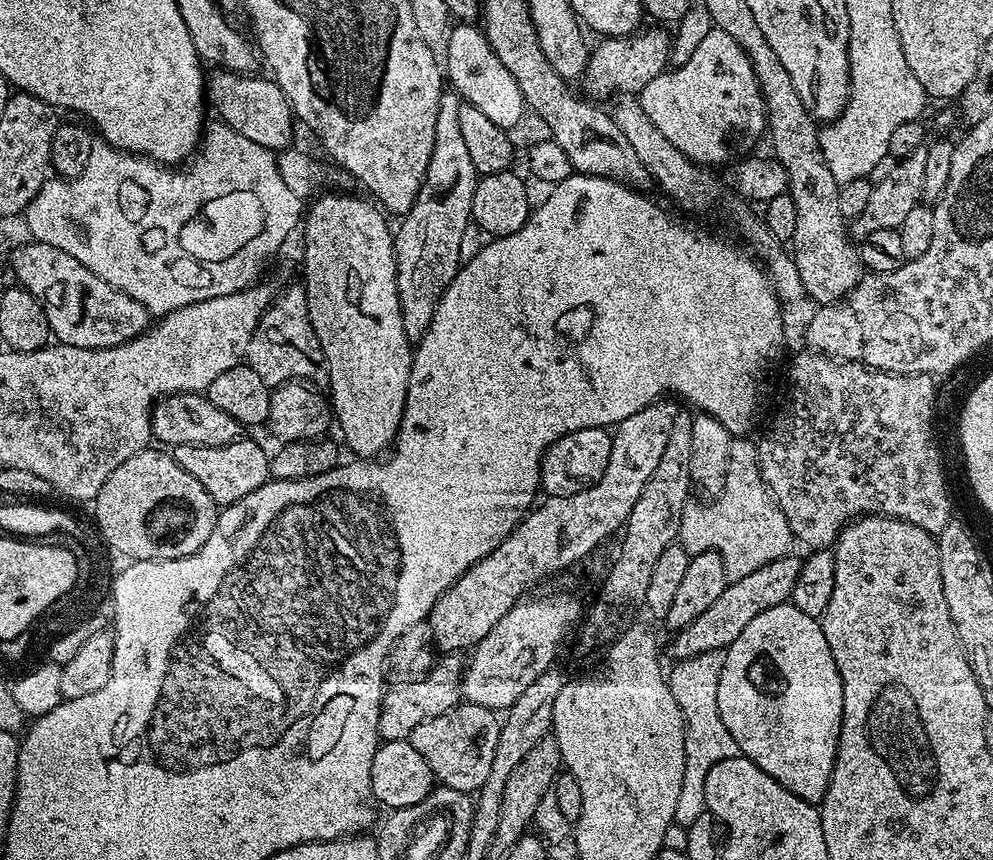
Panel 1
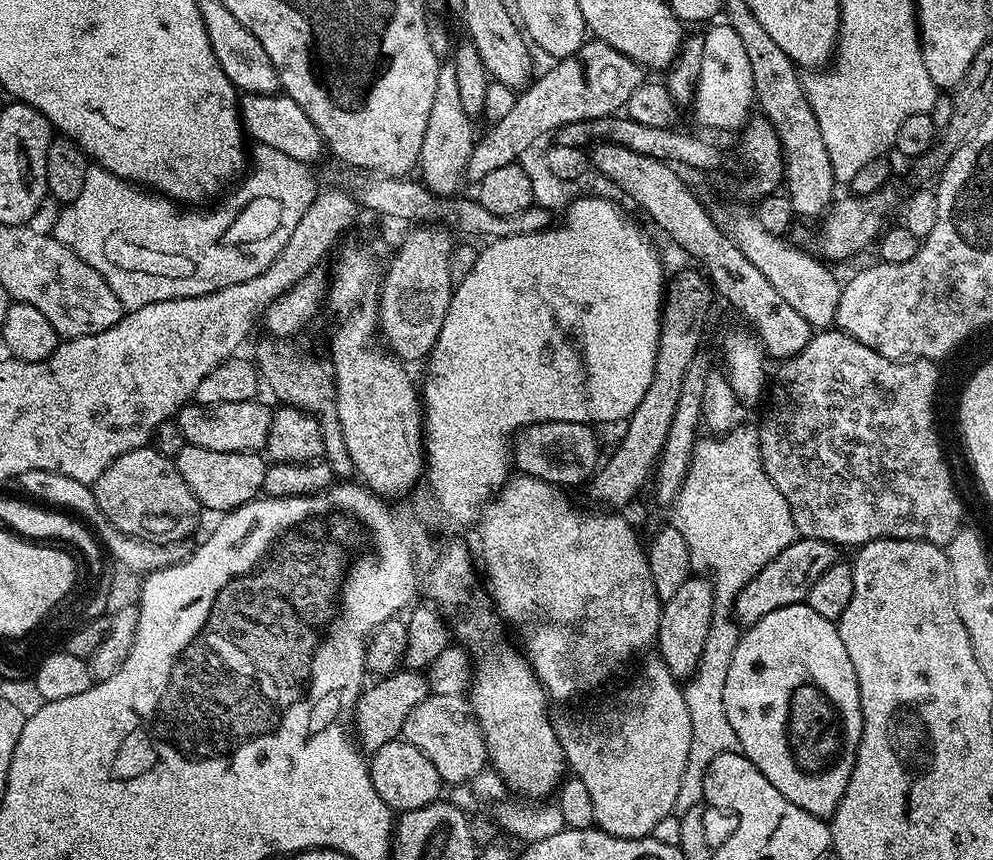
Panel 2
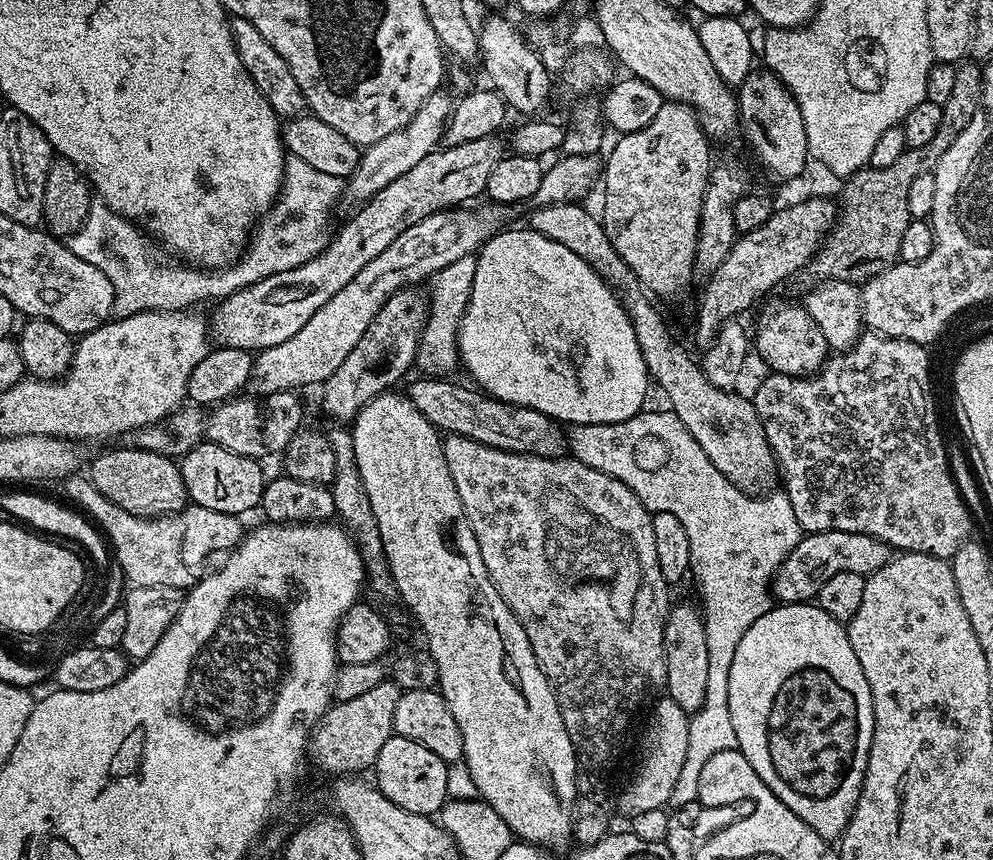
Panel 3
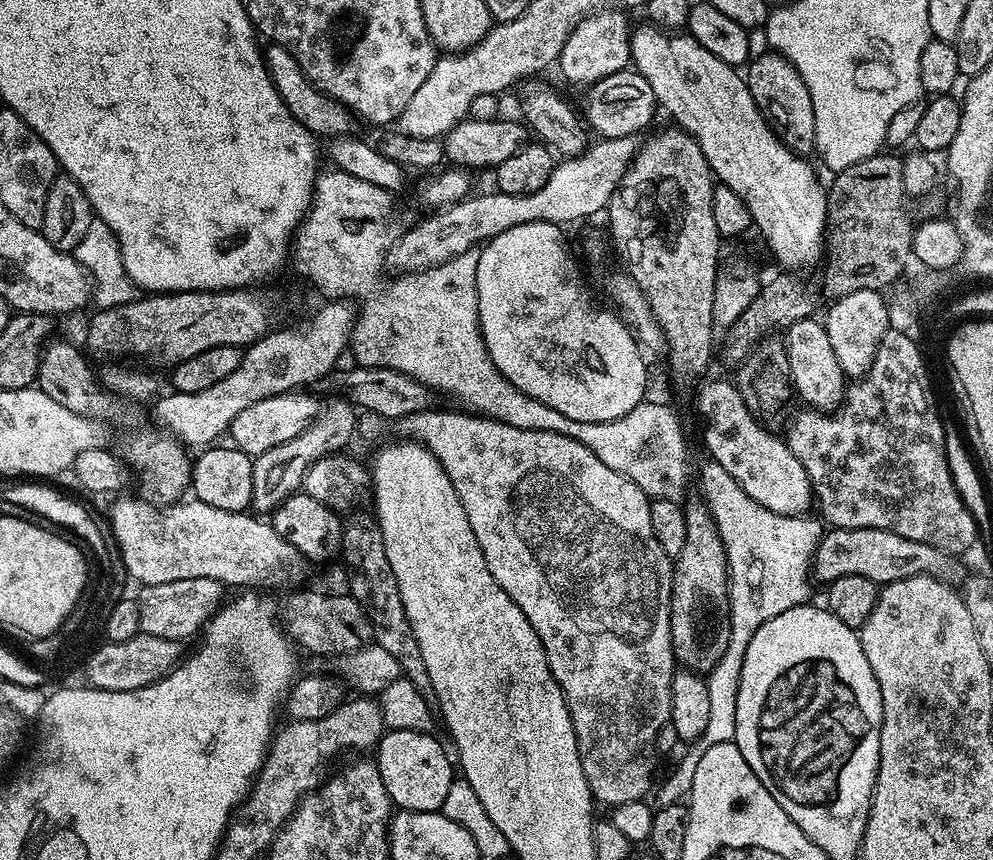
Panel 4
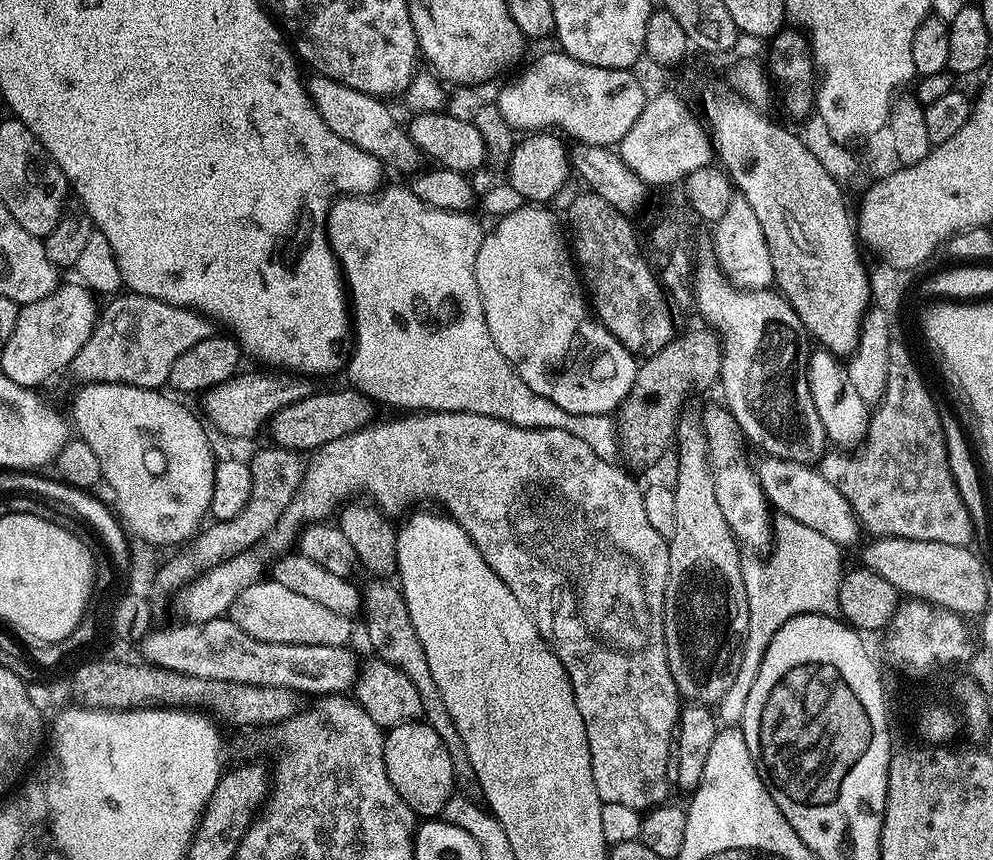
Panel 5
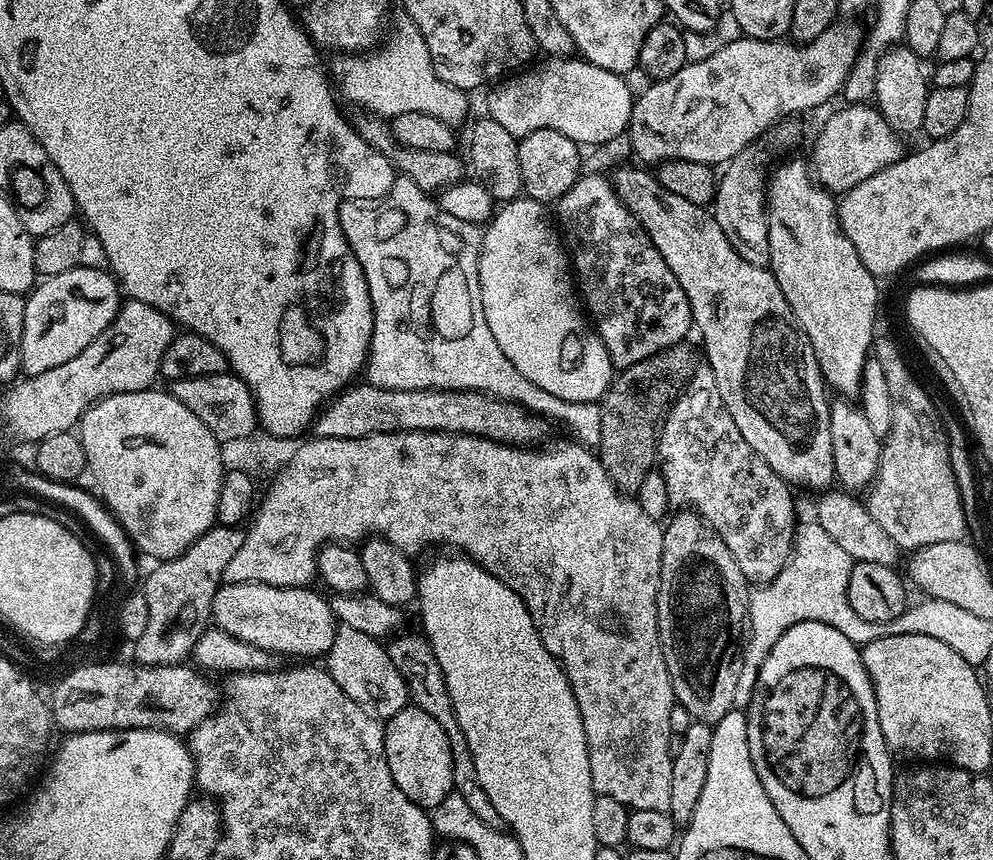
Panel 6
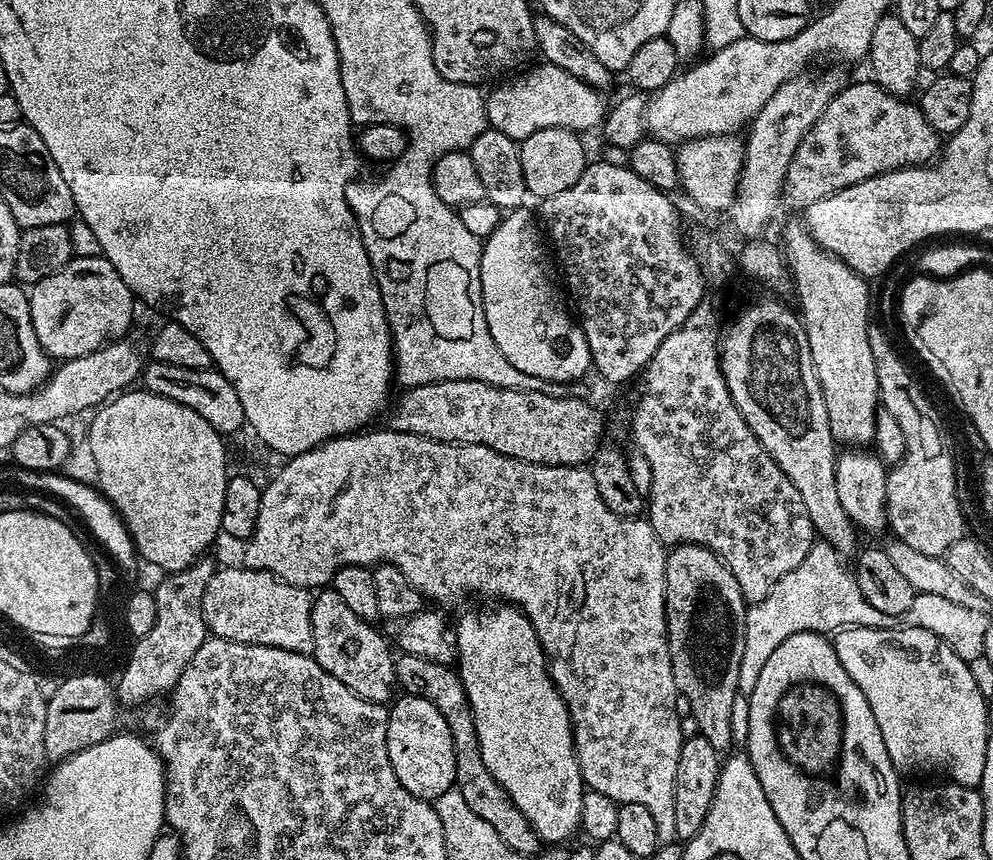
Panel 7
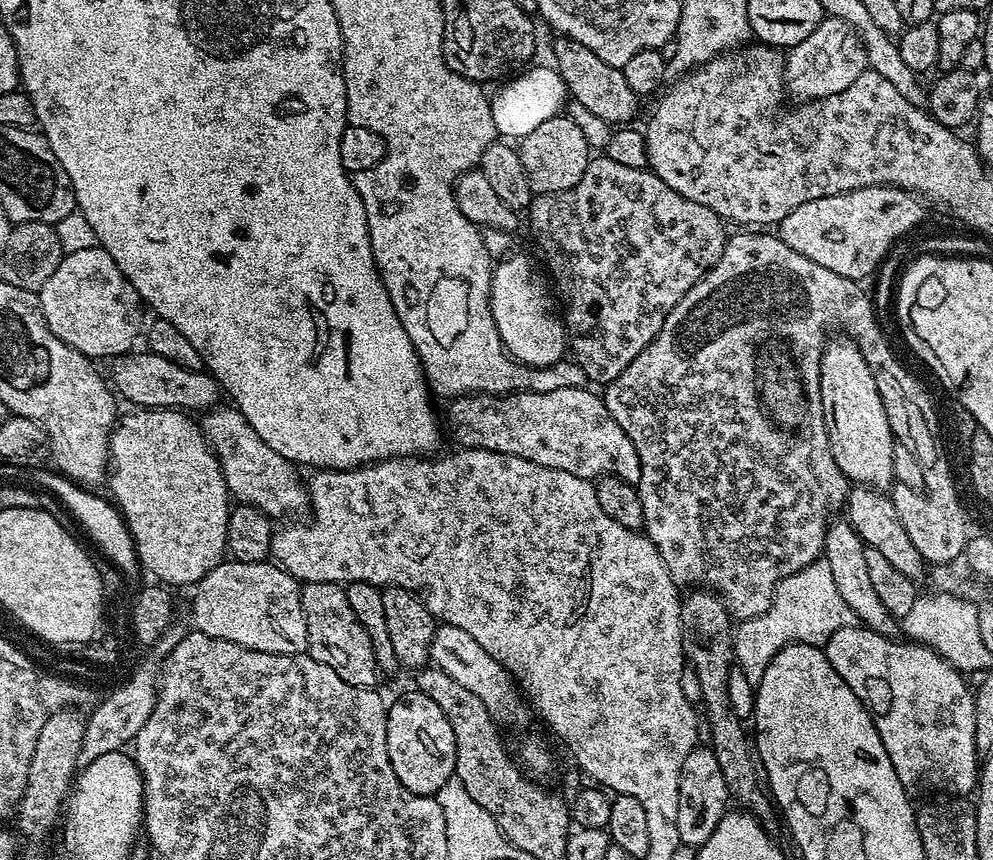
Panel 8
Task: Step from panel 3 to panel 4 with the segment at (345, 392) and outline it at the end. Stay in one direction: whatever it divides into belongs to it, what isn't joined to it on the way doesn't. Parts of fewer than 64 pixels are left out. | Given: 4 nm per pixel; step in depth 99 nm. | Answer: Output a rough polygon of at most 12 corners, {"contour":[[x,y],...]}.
{"contour":[[328,398],[310,426],[252,462],[251,511],[271,514],[306,470],[358,432],[349,400]]}

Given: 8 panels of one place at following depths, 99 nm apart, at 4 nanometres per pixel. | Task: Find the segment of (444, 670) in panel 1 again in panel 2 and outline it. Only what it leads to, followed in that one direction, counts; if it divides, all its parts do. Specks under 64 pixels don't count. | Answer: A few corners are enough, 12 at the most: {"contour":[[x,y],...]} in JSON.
{"contour":[[397,670],[361,691],[354,713],[368,754],[403,733],[430,694],[425,673]]}

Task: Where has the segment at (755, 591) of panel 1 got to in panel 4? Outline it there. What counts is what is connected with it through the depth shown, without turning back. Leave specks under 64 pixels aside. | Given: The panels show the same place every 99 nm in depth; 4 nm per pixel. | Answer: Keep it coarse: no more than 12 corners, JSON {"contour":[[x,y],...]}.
{"contour":[[832,528],[810,572],[883,586],[947,577],[949,553],[890,530]]}

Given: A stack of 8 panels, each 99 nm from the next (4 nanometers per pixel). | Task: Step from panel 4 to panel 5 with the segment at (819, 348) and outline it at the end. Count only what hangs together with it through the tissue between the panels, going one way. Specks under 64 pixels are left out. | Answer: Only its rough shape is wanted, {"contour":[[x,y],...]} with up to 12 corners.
{"contour":[[830,351],[808,357],[814,406],[829,441],[855,450],[870,404]]}

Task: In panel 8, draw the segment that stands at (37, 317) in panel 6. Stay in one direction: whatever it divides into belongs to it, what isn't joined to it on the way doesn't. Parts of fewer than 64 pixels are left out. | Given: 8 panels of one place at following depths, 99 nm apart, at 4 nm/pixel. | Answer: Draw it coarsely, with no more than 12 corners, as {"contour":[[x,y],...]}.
{"contour":[[102,247],[74,250],[38,293],[83,356],[141,339],[140,295]]}

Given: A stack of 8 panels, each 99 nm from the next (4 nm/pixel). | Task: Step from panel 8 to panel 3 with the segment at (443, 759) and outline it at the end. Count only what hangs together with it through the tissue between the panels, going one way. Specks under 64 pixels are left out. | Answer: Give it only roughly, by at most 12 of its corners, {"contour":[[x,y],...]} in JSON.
{"contour":[[393,735],[375,787],[402,810],[435,817],[449,799],[447,763]]}

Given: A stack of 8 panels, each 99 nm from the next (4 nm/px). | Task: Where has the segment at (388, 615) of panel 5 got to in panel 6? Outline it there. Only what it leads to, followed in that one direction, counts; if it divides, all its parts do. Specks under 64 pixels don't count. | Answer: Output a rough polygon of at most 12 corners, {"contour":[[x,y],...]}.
{"contour":[[423,635],[387,641],[411,703],[450,742],[452,783],[482,822],[499,825],[472,771],[438,658]]}

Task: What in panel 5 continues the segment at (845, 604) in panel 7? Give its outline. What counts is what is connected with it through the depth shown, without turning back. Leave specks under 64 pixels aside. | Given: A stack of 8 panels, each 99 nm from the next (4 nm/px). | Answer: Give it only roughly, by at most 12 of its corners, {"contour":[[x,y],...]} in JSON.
{"contour":[[777,515],[765,560],[742,563],[748,631],[718,705],[739,725],[770,638],[836,616],[841,545]]}

